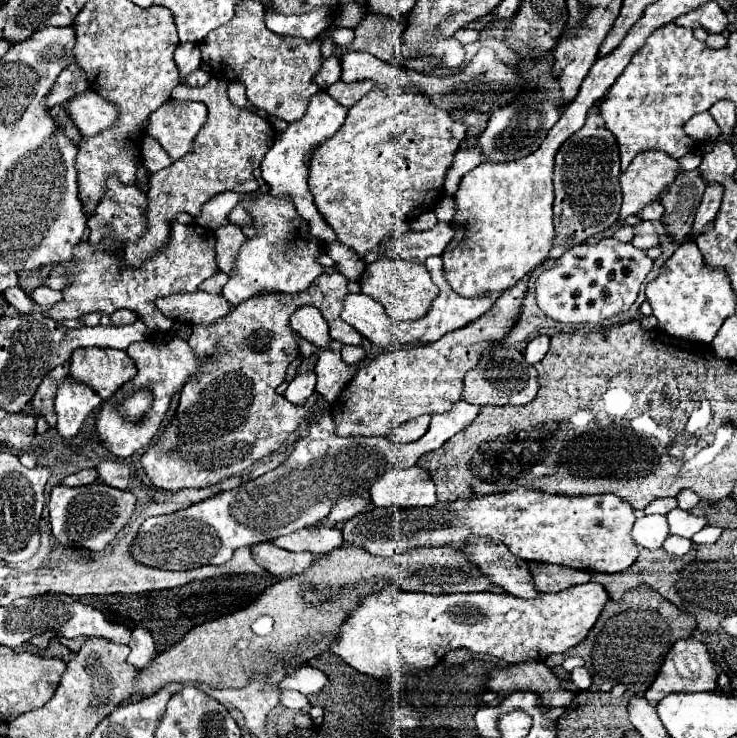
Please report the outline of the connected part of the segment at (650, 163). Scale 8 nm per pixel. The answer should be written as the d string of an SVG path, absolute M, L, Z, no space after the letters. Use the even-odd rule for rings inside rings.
M645 151L637 155L629 169L621 173L621 191L623 191L623 205L619 219L625 219L627 215L635 215L641 207L645 207L651 201L659 199L659 193L669 187L675 177L681 173L677 159L657 153L657 151Z

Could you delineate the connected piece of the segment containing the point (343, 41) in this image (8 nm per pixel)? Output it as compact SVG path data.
M333 27L329 31L329 37L341 45L341 47L347 47L351 41L353 41L353 29L343 29L343 27Z

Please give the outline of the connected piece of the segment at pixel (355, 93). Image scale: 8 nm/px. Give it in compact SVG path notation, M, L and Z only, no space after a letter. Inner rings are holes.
M337 81L333 83L327 93L341 105L345 107L353 107L357 101L361 101L373 87L373 81L359 81L359 83L345 83L345 81Z

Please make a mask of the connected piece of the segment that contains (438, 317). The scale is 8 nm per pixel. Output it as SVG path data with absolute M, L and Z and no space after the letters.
M429 257L425 261L425 267L427 271L431 273L431 279L433 283L439 287L439 295L437 299L433 299L427 315L419 317L417 321L407 321L407 323L397 323L393 321L385 309L381 307L379 301L371 299L369 295L347 295L345 301L343 301L343 311L341 311L341 319L351 325L353 329L357 329L363 337L367 337L373 345L377 347L383 347L383 349L393 349L395 345L403 345L403 343L431 343L431 341L437 341L441 339L445 333L449 331L455 331L455 329L461 329L469 323L473 323L473 319L479 319L491 305L493 301L491 299L465 299L465 297L459 297L451 291L451 287L445 283L445 277L441 275L441 259L439 257Z

